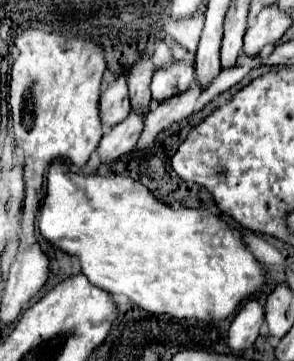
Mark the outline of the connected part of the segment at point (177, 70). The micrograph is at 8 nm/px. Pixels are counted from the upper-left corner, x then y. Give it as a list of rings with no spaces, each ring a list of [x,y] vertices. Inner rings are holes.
[[[174,61],[168,69],[156,71],[152,77],[152,99],[162,103],[178,93],[184,93],[194,81],[192,61]]]

